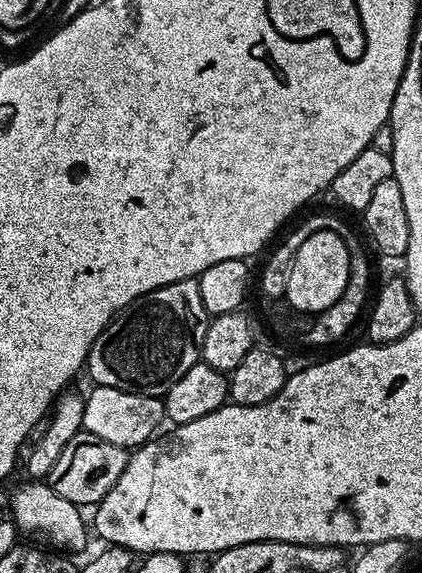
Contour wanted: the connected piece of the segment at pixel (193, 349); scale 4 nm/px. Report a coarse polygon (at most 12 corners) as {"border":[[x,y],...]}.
{"border":[[199,278],[142,294],[87,354],[96,387],[162,399],[200,361]]}

